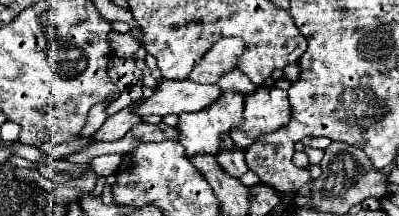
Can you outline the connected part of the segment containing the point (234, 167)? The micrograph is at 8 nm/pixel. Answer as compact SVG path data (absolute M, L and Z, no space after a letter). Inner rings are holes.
M223 135L223 147L219 151L219 165L223 167L223 171L235 179L241 179L241 175L245 175L249 169L245 165L243 159L243 151L233 151L233 141L229 139L229 135Z

